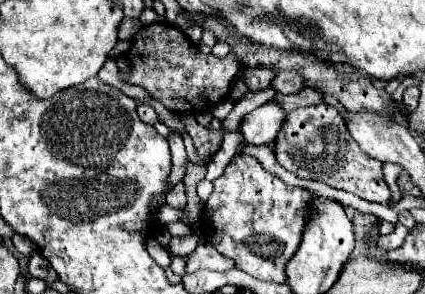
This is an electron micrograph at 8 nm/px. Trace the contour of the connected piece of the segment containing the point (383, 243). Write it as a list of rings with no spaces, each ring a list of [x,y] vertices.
[[[396,224],[396,230],[392,234],[386,236],[380,236],[378,240],[378,247],[383,251],[394,250],[394,248],[400,248],[400,244],[404,242],[408,230],[404,224]]]

